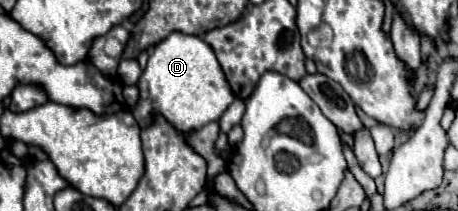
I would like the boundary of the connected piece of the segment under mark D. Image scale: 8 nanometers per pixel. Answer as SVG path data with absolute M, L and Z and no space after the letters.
M171 33L153 47L137 87L139 101L133 107L133 117L139 127L149 123L151 113L161 113L181 131L201 129L209 121L219 121L235 99L213 49L202 37L185 33Z

